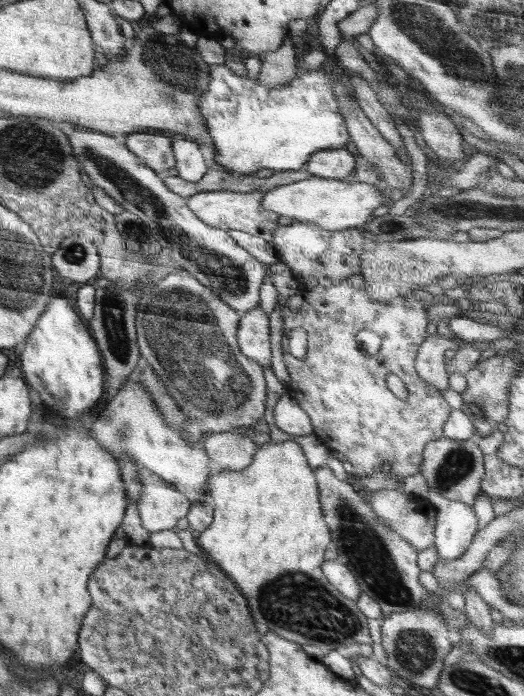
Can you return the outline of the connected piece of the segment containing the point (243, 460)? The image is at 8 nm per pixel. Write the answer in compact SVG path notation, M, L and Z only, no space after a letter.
M231 431L208 435L204 448L209 459L214 460L222 470L244 470L258 450L253 438Z

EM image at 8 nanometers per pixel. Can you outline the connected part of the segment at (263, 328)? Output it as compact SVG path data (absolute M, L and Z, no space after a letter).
M261 307L252 308L252 311L242 315L237 330L241 353L262 368L270 368L272 360L268 320Z

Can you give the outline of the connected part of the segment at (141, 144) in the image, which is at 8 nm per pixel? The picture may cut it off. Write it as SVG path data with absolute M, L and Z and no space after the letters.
M164 132L128 133L125 145L159 174L176 164L171 137Z

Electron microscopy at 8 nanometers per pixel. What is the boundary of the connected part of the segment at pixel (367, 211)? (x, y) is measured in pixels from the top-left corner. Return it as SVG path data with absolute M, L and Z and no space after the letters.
M311 175L306 180L298 180L273 188L266 192L261 207L271 210L284 218L293 218L293 222L313 222L330 231L357 227L361 229L371 218L372 212L384 210L383 203L388 201L389 191L379 192L372 184L350 182L342 179L325 179Z

